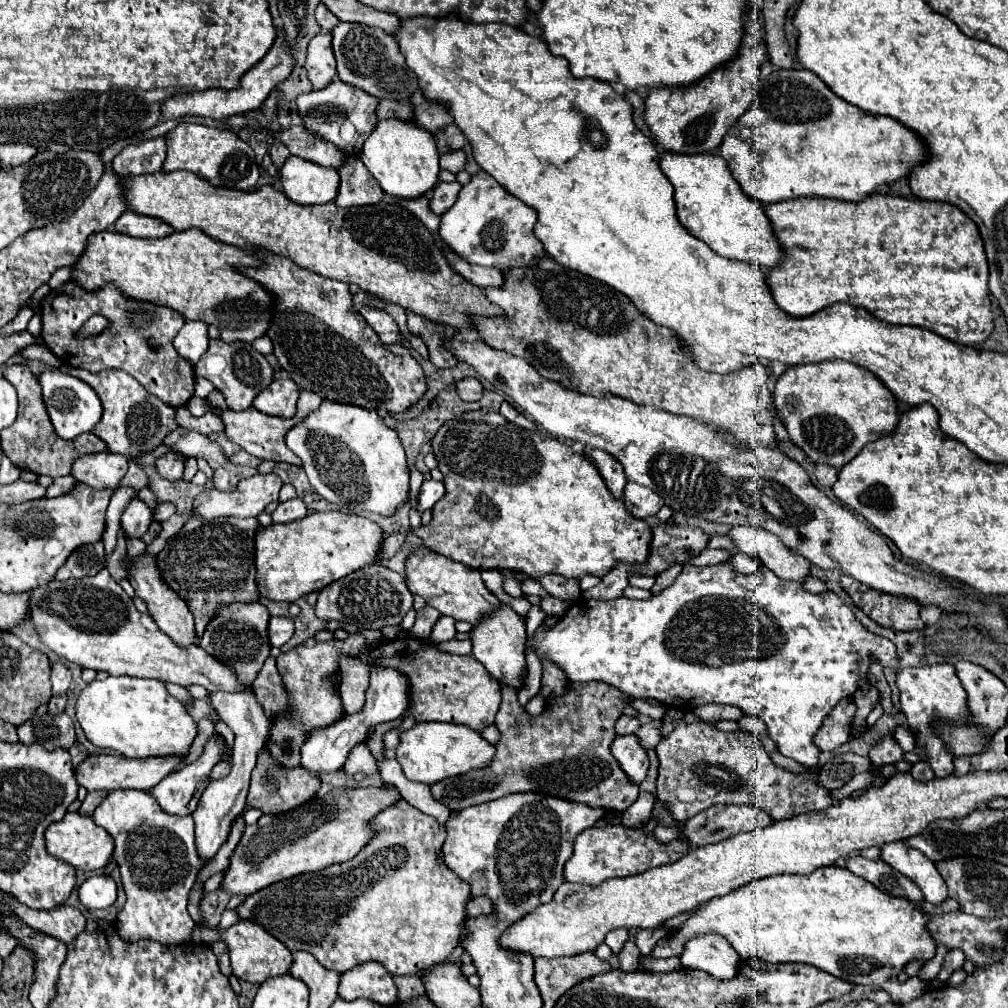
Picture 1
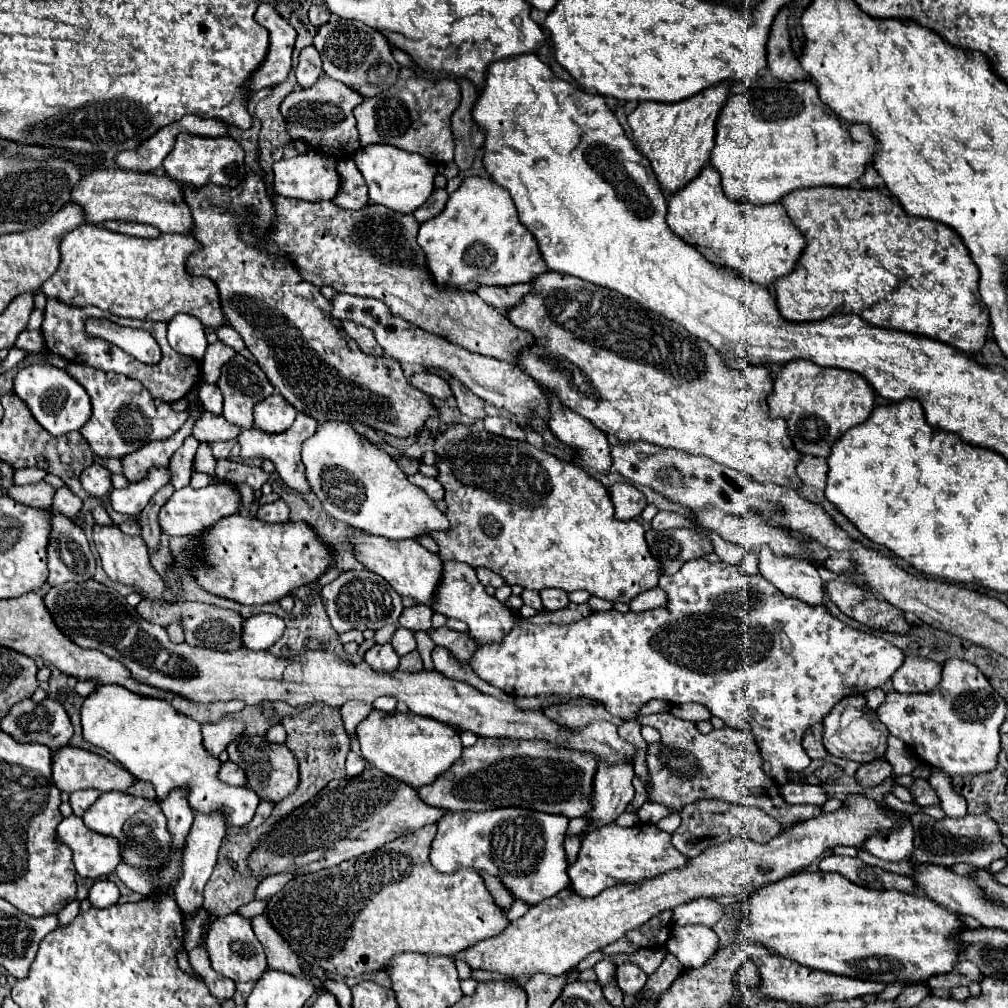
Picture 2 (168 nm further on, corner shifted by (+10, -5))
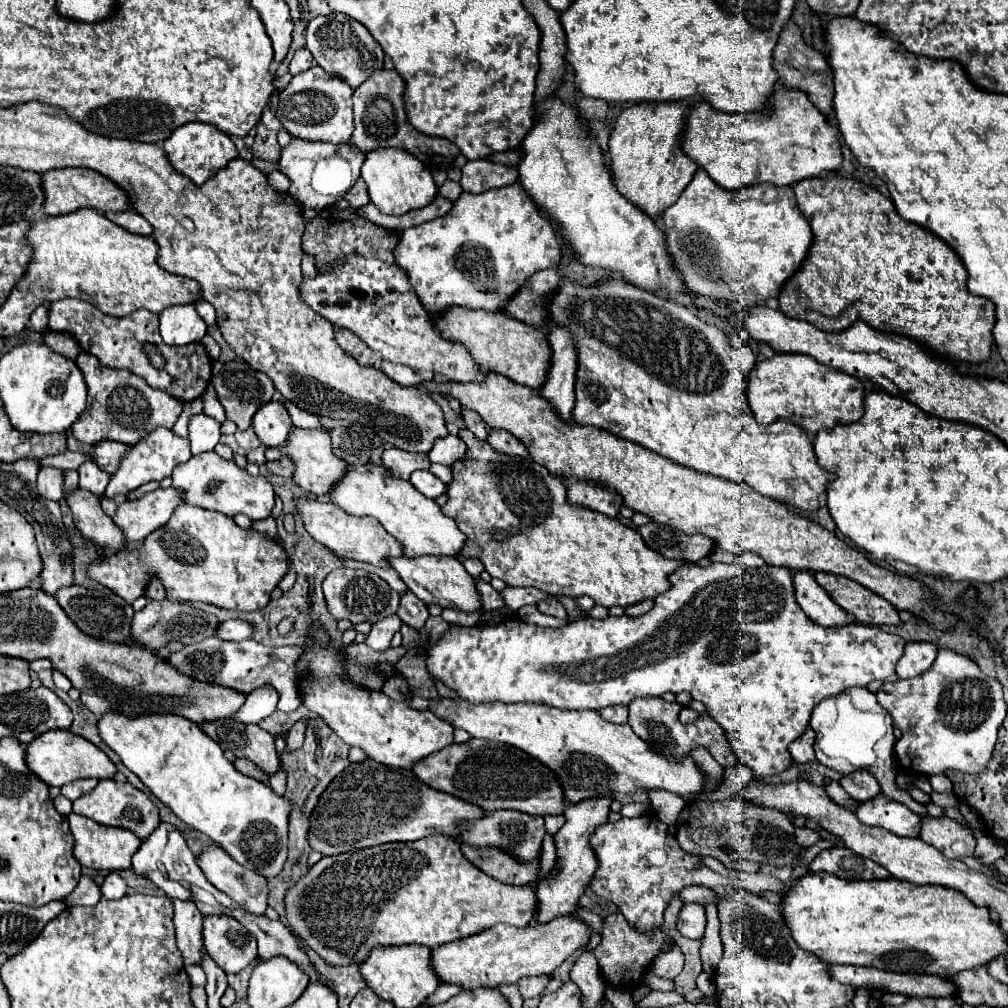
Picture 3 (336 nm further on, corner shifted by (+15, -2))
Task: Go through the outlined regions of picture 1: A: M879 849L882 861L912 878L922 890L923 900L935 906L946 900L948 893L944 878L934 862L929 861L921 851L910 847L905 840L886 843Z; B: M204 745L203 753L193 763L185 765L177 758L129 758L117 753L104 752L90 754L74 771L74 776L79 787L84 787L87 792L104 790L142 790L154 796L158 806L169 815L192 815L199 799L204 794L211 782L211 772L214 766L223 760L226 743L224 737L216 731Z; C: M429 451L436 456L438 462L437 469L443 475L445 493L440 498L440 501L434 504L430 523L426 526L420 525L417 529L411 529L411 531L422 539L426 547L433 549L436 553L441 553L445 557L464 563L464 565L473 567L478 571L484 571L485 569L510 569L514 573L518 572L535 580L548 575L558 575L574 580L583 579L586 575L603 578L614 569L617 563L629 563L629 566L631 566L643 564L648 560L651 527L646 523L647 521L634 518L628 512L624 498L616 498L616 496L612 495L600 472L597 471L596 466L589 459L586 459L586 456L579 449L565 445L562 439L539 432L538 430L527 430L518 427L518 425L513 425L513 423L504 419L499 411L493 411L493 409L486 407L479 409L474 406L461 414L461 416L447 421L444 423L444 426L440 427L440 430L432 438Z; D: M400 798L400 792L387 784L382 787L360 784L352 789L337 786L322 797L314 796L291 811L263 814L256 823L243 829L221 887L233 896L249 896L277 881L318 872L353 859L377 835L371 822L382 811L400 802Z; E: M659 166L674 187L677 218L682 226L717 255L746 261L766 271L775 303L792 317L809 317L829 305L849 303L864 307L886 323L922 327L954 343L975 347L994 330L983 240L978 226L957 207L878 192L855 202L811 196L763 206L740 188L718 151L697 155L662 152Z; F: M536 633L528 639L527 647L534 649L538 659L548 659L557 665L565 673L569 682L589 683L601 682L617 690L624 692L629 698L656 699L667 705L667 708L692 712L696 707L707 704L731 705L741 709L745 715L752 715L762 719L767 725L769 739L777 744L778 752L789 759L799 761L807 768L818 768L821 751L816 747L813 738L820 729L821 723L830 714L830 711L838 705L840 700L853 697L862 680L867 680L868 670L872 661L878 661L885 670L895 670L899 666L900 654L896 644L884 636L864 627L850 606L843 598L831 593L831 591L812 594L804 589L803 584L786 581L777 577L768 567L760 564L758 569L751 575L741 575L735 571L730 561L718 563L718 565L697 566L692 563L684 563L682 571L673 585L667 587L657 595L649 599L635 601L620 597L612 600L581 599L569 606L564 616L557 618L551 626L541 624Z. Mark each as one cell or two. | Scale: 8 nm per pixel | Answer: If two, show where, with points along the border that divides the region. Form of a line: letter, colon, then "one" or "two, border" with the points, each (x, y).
A: one
B: two, border (180, 764), (164, 778), (148, 791)
C: one
D: one
E: two, border (765, 206), (765, 215), (783, 252), (778, 264), (766, 271)
F: one

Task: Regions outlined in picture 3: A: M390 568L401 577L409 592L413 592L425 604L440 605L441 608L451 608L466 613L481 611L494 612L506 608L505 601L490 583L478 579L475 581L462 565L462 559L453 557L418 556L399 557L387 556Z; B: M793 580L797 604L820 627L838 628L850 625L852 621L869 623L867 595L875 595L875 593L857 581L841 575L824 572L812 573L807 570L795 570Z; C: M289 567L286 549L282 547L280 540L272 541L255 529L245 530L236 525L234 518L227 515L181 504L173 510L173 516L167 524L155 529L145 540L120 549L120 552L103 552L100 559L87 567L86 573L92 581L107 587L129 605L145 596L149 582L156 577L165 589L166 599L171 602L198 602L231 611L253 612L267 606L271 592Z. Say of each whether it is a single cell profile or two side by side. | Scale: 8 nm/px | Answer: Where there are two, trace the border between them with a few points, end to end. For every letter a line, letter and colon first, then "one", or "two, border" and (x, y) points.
A: two, border (476, 581), (476, 592), (480, 597), (482, 610)
B: two, border (813, 573), (814, 580), (853, 620)
C: one

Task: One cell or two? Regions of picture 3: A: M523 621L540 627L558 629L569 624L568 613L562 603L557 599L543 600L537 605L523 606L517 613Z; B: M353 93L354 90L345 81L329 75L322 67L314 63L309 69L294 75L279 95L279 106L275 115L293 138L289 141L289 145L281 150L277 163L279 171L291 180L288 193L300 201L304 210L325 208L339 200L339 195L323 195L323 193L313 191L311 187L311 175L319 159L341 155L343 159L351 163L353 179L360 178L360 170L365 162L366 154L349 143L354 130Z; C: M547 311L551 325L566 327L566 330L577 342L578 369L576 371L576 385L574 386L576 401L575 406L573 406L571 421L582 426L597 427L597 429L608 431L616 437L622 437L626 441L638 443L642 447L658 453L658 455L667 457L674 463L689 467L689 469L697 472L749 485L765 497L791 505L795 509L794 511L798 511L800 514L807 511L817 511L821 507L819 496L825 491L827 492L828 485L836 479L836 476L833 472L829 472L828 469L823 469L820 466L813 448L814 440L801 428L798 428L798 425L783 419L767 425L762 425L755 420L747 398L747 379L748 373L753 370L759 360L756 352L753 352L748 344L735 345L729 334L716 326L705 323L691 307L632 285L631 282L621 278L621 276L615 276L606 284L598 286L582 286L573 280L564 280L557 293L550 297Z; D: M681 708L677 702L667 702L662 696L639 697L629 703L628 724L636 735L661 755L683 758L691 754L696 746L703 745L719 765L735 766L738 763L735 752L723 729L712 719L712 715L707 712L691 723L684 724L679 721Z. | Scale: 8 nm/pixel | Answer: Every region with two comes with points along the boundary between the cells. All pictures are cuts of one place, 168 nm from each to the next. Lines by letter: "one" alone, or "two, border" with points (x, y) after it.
A: two, border (537, 605), (536, 607), (545, 614), (566, 618)
B: two, border (293, 138), (297, 136), (317, 141), (348, 142)
C: one
D: one

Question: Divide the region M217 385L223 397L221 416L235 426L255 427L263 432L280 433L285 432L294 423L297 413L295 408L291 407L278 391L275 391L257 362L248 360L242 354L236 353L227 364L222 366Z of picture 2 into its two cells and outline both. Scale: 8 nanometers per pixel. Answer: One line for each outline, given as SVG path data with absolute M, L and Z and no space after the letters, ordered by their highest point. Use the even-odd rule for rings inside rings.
M236 353L227 364L221 368L220 378L217 380L218 388L222 391L223 408L221 416L235 426L241 428L253 428L253 406L258 405L271 394L275 394L274 386L267 380L265 372L262 371L252 360L248 360L242 354Z
M278 391L253 406L254 427L263 432L285 432L294 423L297 411Z

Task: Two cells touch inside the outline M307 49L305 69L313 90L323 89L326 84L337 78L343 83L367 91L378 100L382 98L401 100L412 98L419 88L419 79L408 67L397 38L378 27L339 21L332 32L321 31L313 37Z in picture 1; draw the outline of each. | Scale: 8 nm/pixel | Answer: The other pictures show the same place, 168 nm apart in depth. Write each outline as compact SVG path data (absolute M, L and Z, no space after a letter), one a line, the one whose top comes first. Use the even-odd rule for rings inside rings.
M339 21L331 32L332 49L336 61L337 79L367 91L378 100L382 98L405 99L419 88L416 73L408 67L400 51L397 38L378 27L364 23Z
M331 32L318 33L310 40L307 49L305 69L307 69L308 79L313 85L313 90L323 89L326 84L337 78Z

